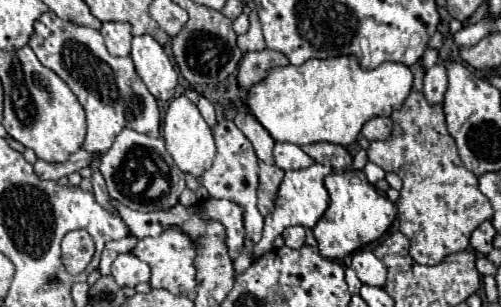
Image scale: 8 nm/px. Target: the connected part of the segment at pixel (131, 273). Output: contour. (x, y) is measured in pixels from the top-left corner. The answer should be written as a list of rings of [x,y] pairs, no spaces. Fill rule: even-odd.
[[[120,254],[112,264],[112,276],[118,286],[134,288],[140,282],[150,280],[150,268],[146,262],[138,260],[134,254]]]

